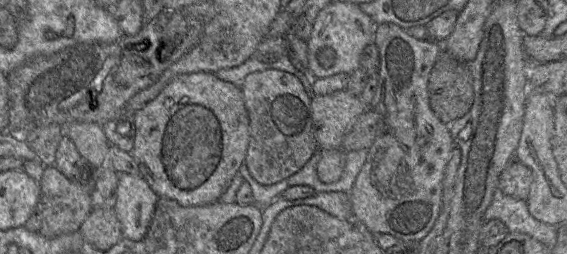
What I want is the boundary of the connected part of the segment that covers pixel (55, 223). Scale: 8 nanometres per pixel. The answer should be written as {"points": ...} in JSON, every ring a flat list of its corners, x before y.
{"points":[[47,165,39,181,41,209,41,227,39,232,46,237,79,231,92,207,92,194,78,183,67,178,55,165]]}

